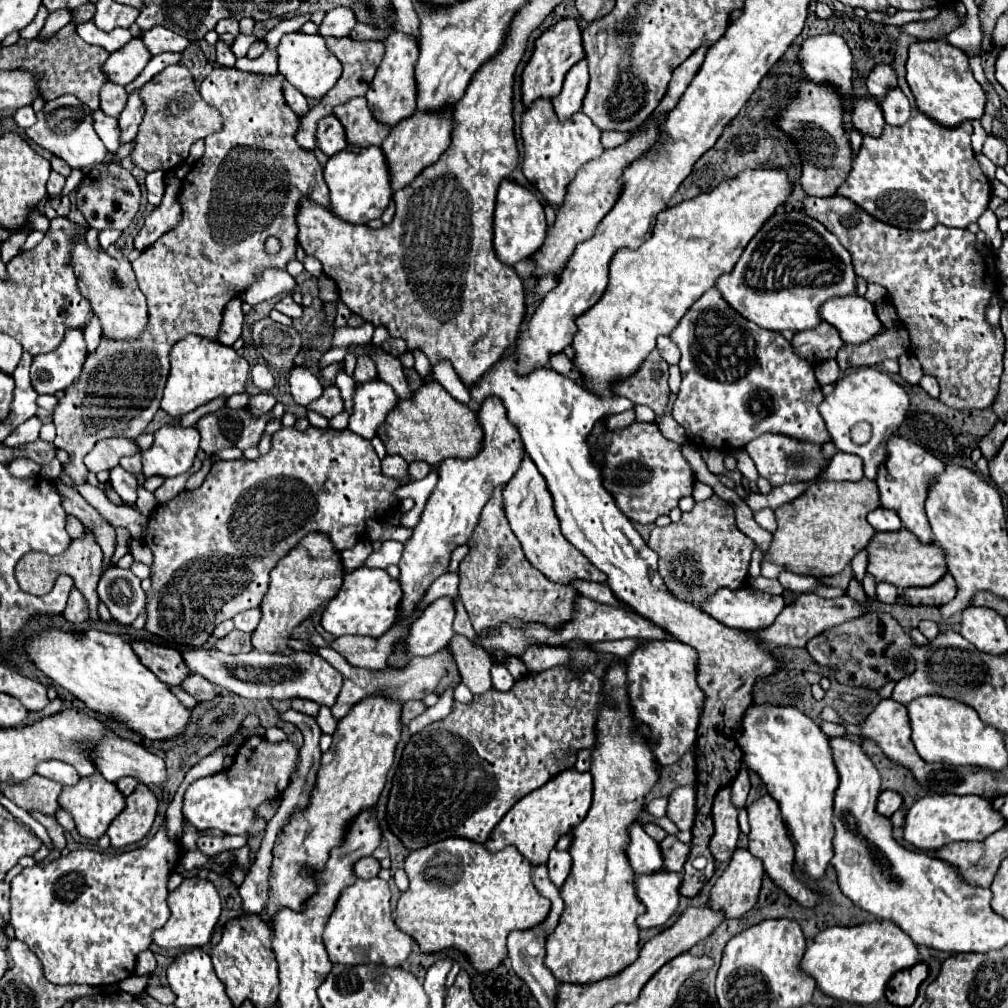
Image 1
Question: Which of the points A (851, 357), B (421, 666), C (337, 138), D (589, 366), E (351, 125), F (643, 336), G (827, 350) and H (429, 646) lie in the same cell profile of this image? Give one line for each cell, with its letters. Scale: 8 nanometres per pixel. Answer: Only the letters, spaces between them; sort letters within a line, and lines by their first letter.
A
B
C
D F
E
G
H

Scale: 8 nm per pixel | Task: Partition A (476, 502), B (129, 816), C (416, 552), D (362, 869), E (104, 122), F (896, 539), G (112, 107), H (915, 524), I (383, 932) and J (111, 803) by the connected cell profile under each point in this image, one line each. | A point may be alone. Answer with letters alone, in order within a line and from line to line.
A C
B
D
E
F
G
H
I
J

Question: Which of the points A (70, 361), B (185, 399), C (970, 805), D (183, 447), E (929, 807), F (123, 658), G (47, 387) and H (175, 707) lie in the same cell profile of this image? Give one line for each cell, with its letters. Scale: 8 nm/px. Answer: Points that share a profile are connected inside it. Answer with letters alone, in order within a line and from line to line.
A G
B
C E
D
F H

